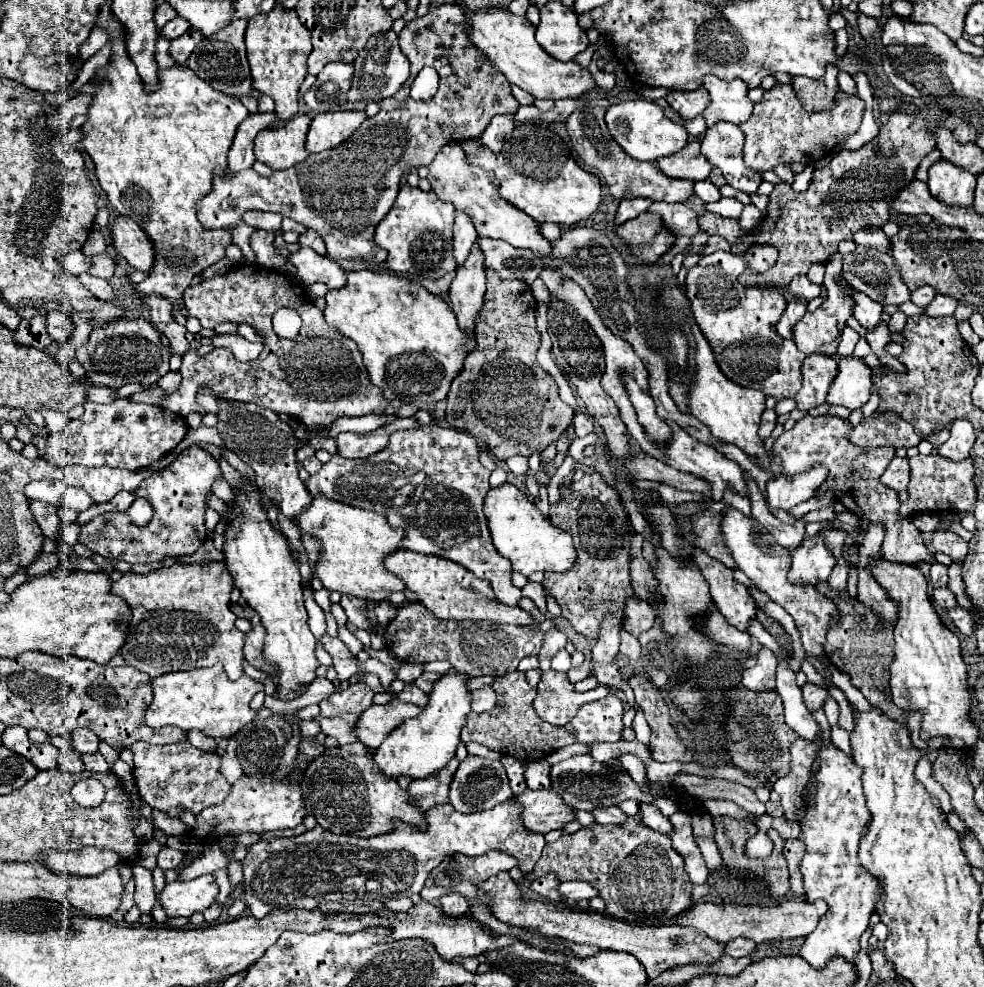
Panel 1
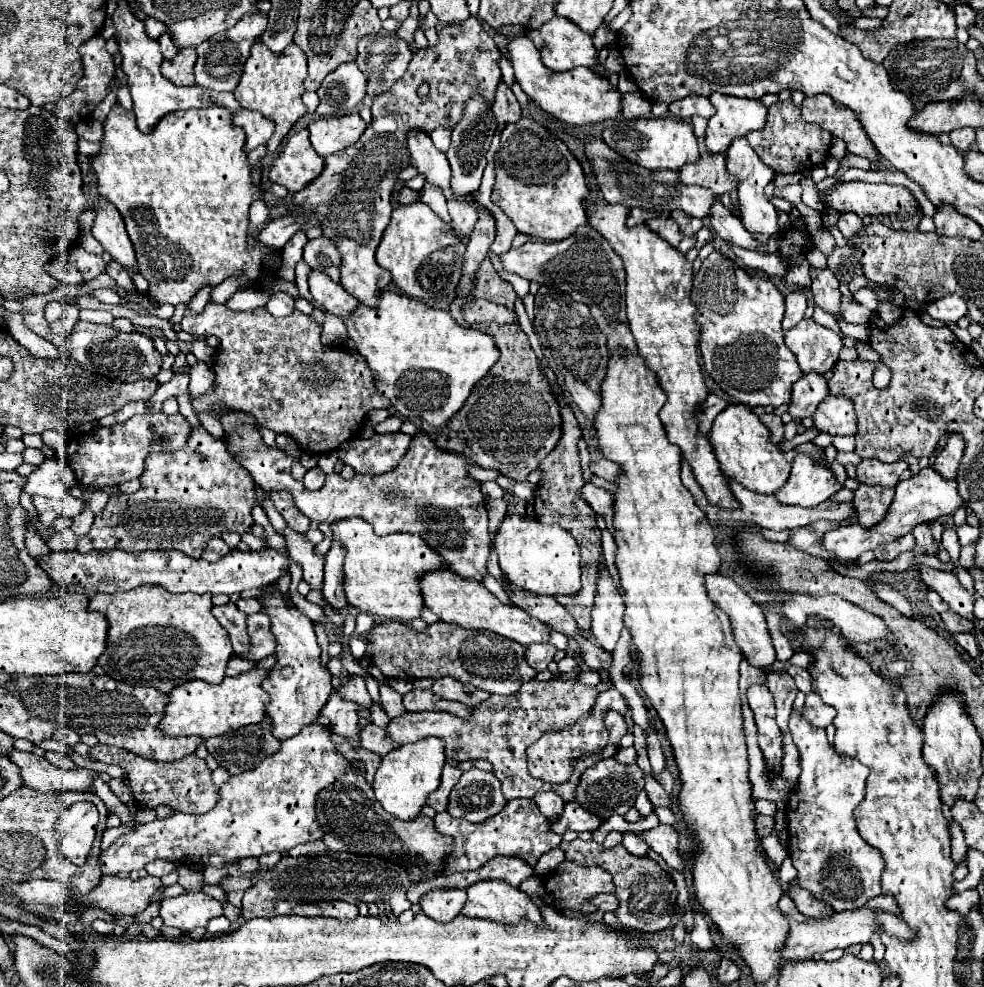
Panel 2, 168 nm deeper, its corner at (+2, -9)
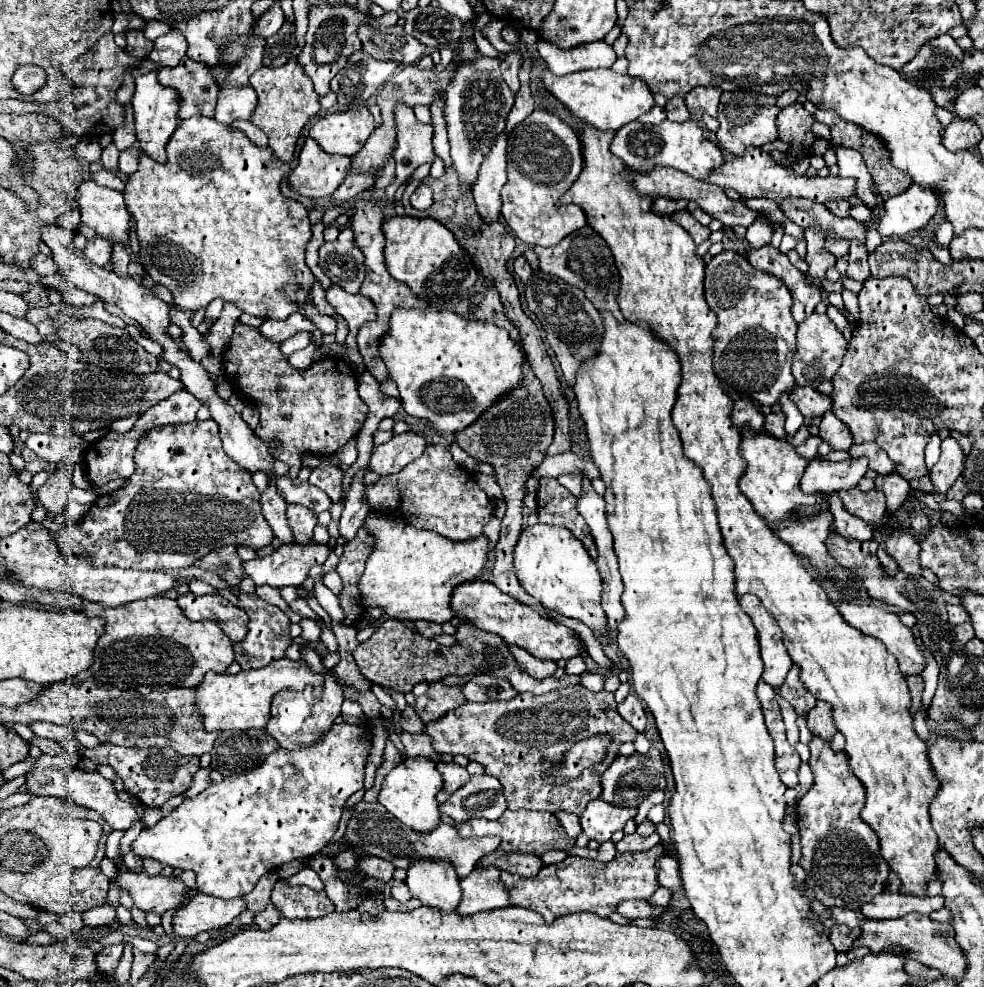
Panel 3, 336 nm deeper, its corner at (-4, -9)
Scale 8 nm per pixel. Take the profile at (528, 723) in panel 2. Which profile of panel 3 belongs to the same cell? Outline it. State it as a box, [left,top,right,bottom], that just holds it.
[426,685,638,817]

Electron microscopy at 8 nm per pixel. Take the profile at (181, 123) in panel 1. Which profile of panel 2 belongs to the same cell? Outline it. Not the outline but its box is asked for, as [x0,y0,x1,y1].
[90,101,270,305]

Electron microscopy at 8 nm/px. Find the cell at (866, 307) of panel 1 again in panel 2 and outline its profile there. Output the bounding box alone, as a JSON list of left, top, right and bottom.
[810,269,842,319]

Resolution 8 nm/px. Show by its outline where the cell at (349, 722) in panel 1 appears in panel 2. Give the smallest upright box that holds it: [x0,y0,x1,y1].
[360,723,398,755]

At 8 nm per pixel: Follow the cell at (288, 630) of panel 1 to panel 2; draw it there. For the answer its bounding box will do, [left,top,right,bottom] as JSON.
[258,583,332,741]

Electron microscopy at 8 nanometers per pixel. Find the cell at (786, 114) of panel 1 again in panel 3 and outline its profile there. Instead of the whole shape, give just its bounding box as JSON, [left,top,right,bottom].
[776,103,816,157]

